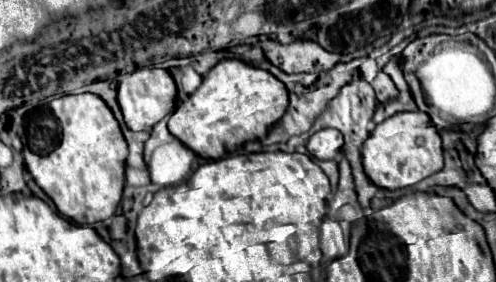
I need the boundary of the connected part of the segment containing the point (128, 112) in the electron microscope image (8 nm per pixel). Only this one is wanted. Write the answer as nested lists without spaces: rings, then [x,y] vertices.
[[[139,68],[133,74],[123,76],[123,80],[119,82],[121,112],[125,118],[125,124],[135,132],[153,128],[159,120],[163,120],[167,114],[171,114],[175,108],[175,96],[177,96],[177,86],[175,86],[171,74],[161,68],[153,68],[153,70]]]

